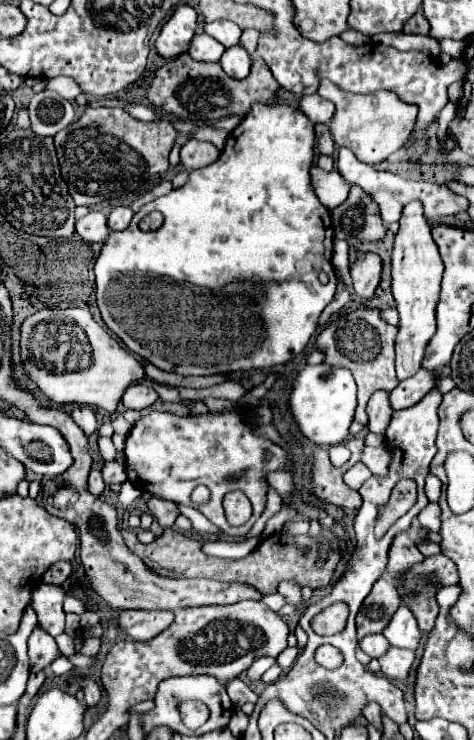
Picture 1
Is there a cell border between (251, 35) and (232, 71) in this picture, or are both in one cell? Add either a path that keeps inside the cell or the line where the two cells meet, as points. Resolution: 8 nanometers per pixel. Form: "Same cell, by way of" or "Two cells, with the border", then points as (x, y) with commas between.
Two cells, with the border (240, 43), (245, 48), (245, 51), (248, 52), (248, 54), (252, 58)

